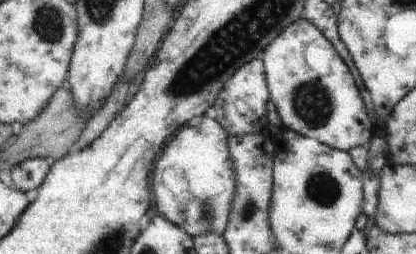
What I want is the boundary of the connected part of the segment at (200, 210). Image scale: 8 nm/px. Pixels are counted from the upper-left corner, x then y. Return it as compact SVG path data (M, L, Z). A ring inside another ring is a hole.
M202 115L198 126L181 127L163 147L153 171L153 197L159 213L192 238L207 233L223 235L235 197L235 171L229 157L229 133L212 118Z

